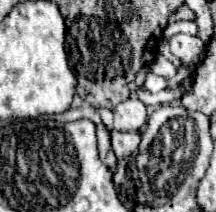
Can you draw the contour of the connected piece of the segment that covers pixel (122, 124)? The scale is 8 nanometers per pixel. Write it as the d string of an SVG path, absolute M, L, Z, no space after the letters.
M128 98L114 108L114 130L134 132L146 124L146 106L140 100Z

